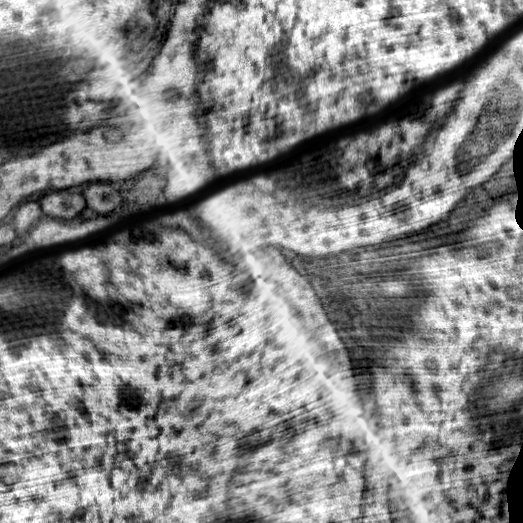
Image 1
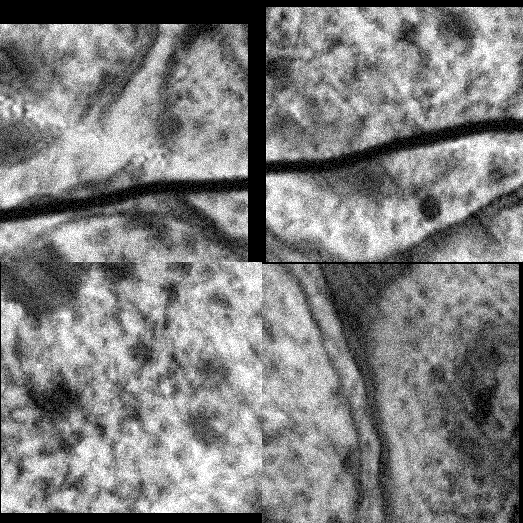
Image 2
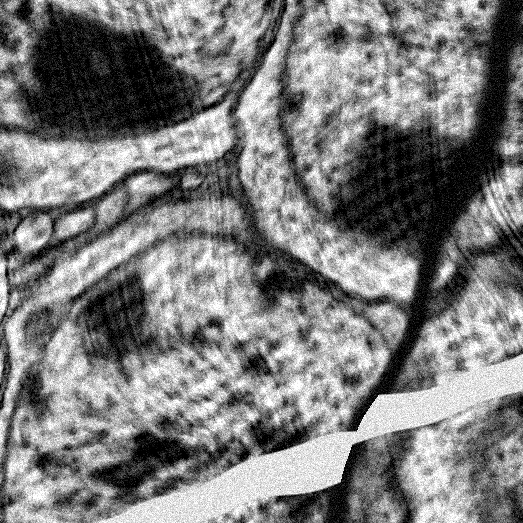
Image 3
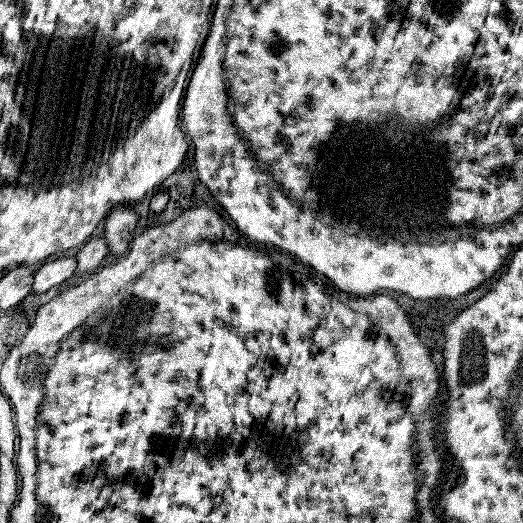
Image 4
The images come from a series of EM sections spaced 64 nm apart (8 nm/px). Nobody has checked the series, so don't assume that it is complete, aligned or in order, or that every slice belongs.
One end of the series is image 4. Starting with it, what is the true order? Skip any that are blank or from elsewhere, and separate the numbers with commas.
4, 3, 2, 1

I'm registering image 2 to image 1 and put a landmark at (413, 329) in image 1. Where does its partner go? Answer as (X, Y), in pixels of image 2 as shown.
(421, 339)

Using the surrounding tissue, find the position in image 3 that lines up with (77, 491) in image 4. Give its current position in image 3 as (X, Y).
(44, 474)

